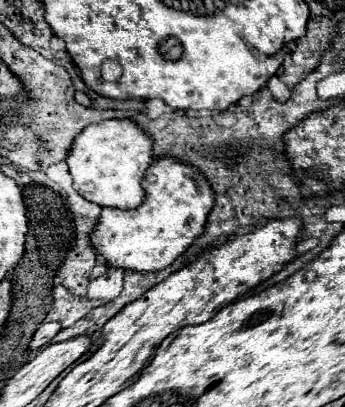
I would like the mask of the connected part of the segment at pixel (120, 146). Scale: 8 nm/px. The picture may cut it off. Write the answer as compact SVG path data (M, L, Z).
M108 119L88 125L74 141L66 159L74 189L100 207L136 209L144 203L144 173L154 161L152 137L142 133L134 119Z

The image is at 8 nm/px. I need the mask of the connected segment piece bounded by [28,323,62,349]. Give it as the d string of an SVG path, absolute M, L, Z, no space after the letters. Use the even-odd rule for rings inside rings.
M40 323L28 347L30 347L30 349L38 349L38 347L46 345L46 343L48 343L60 329L62 329L62 327L60 327L58 323Z

